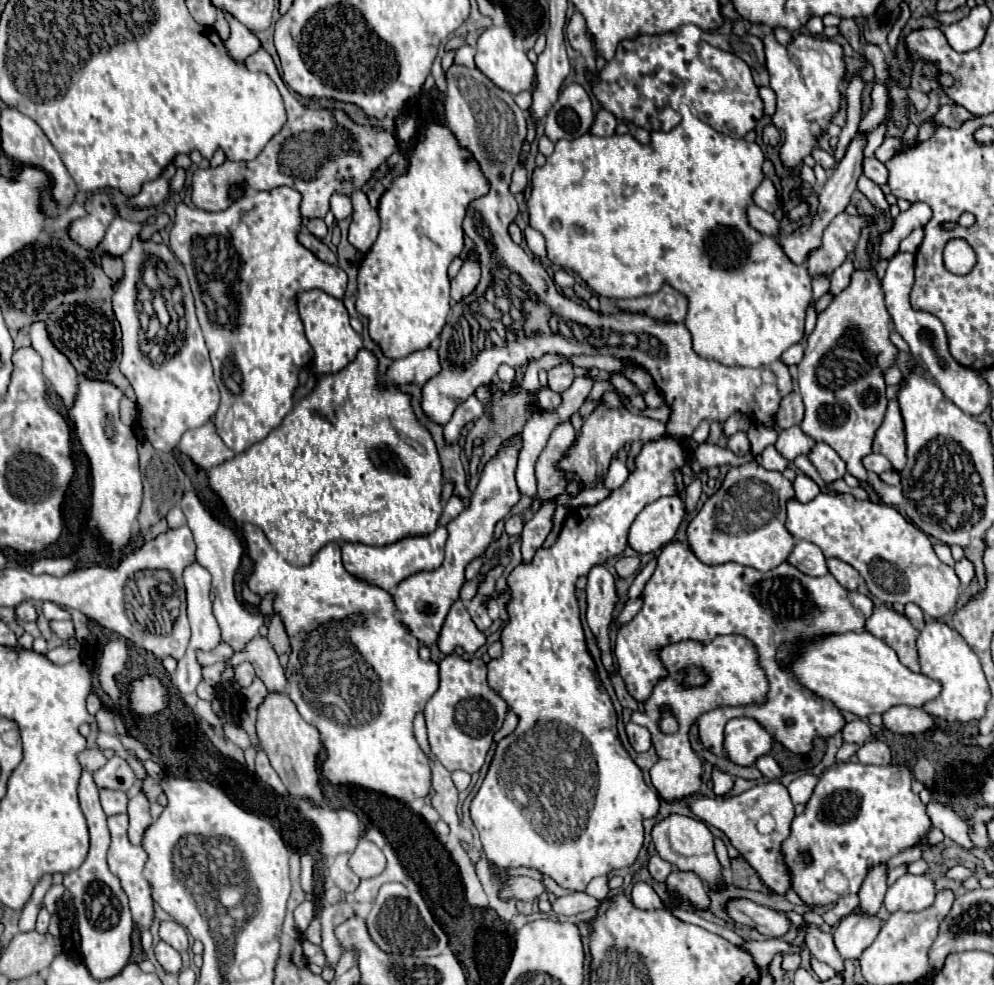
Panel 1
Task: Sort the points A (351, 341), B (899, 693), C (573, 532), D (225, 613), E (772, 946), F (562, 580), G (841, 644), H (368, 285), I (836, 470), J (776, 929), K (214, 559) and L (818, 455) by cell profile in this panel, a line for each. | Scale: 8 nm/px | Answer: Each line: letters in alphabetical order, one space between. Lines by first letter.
A
B G
C F
D K
E
H
I L
J

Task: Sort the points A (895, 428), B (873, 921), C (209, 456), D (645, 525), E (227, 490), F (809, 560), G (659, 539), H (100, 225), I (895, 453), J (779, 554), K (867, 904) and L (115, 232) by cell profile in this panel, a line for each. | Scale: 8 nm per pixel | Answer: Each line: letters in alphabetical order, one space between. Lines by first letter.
A I
B
C
D G
E
F
H
J
K
L

